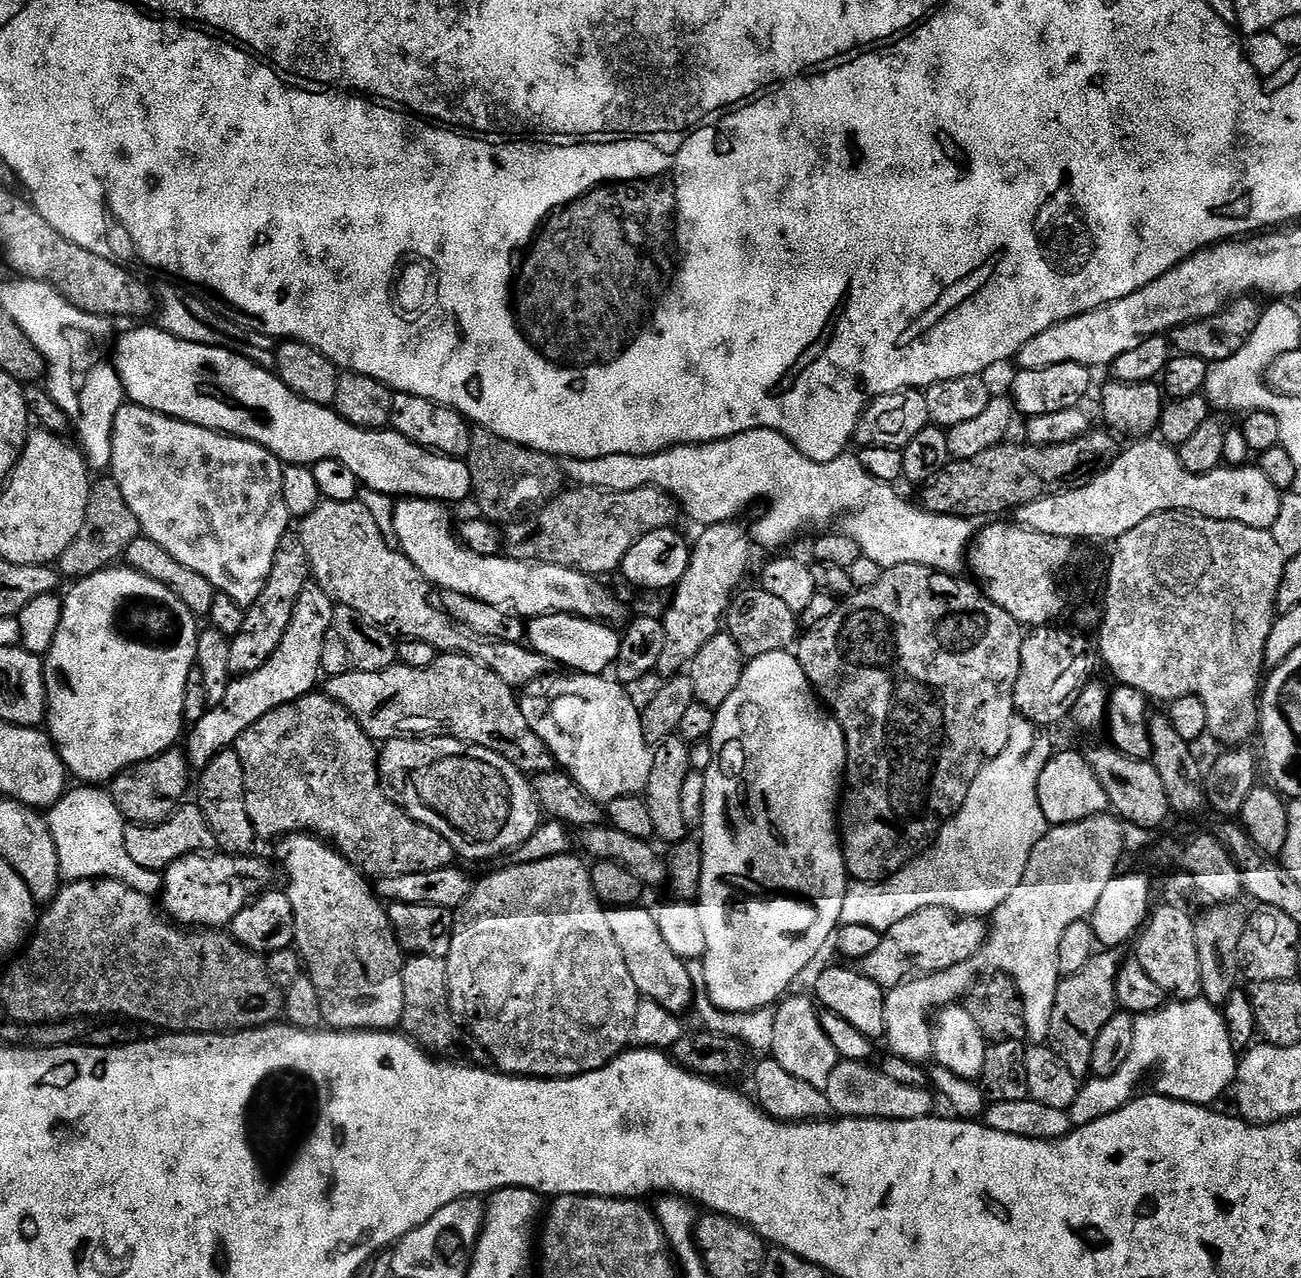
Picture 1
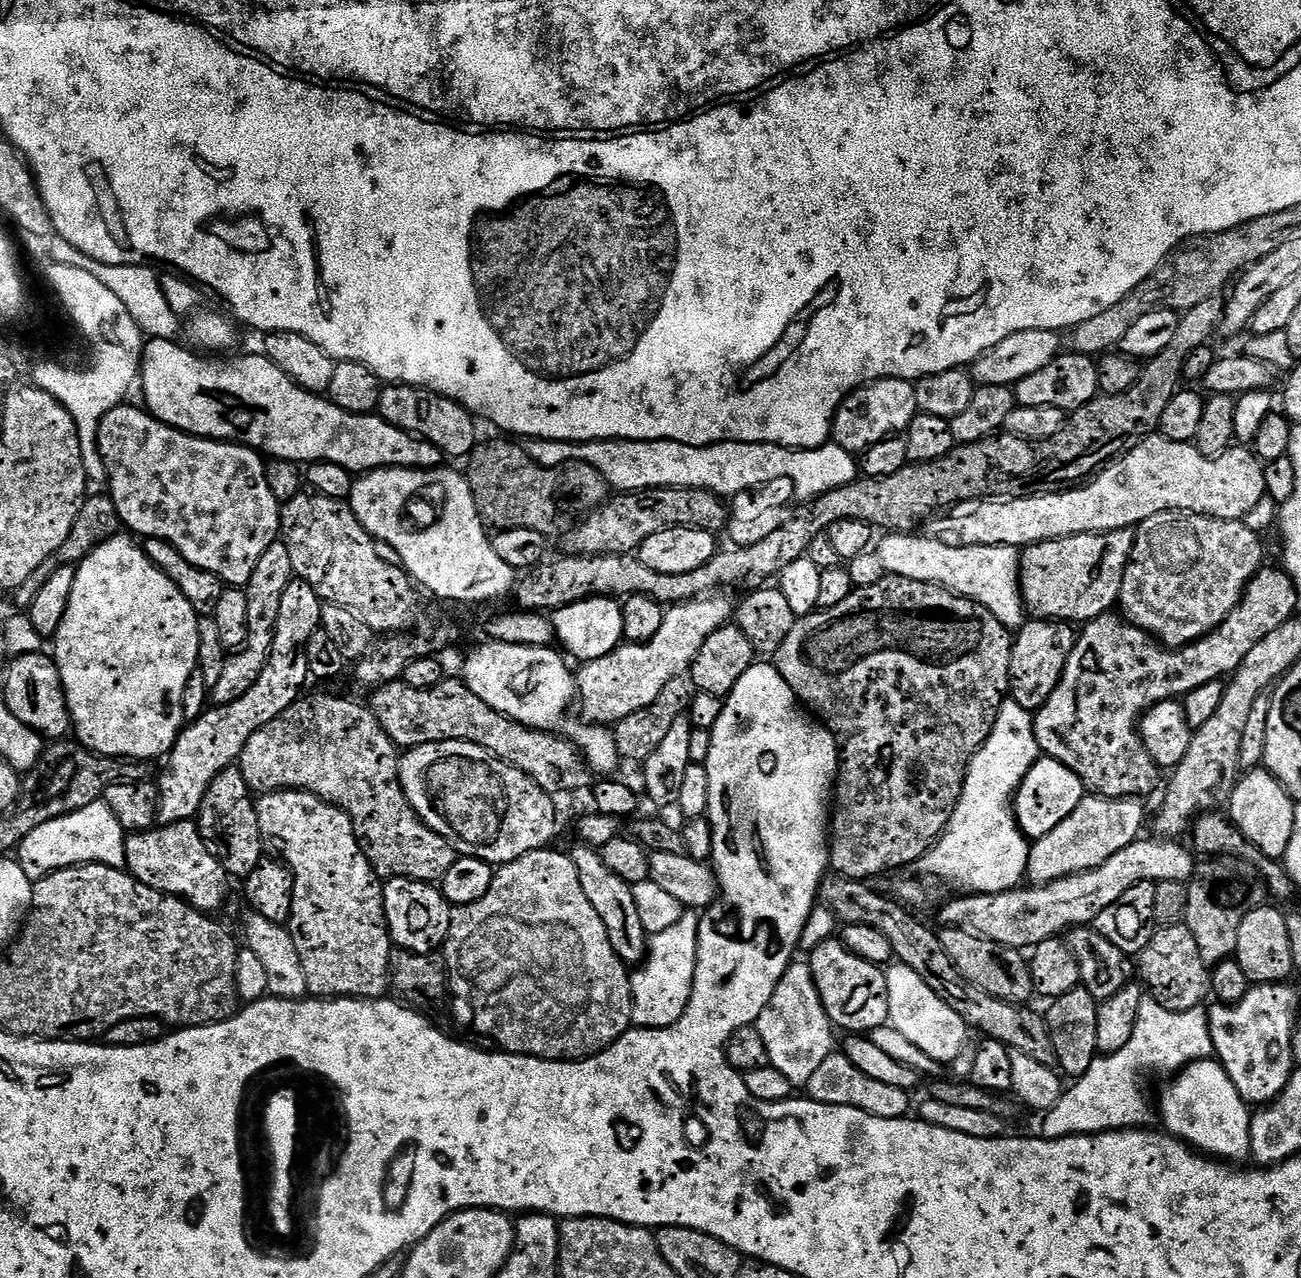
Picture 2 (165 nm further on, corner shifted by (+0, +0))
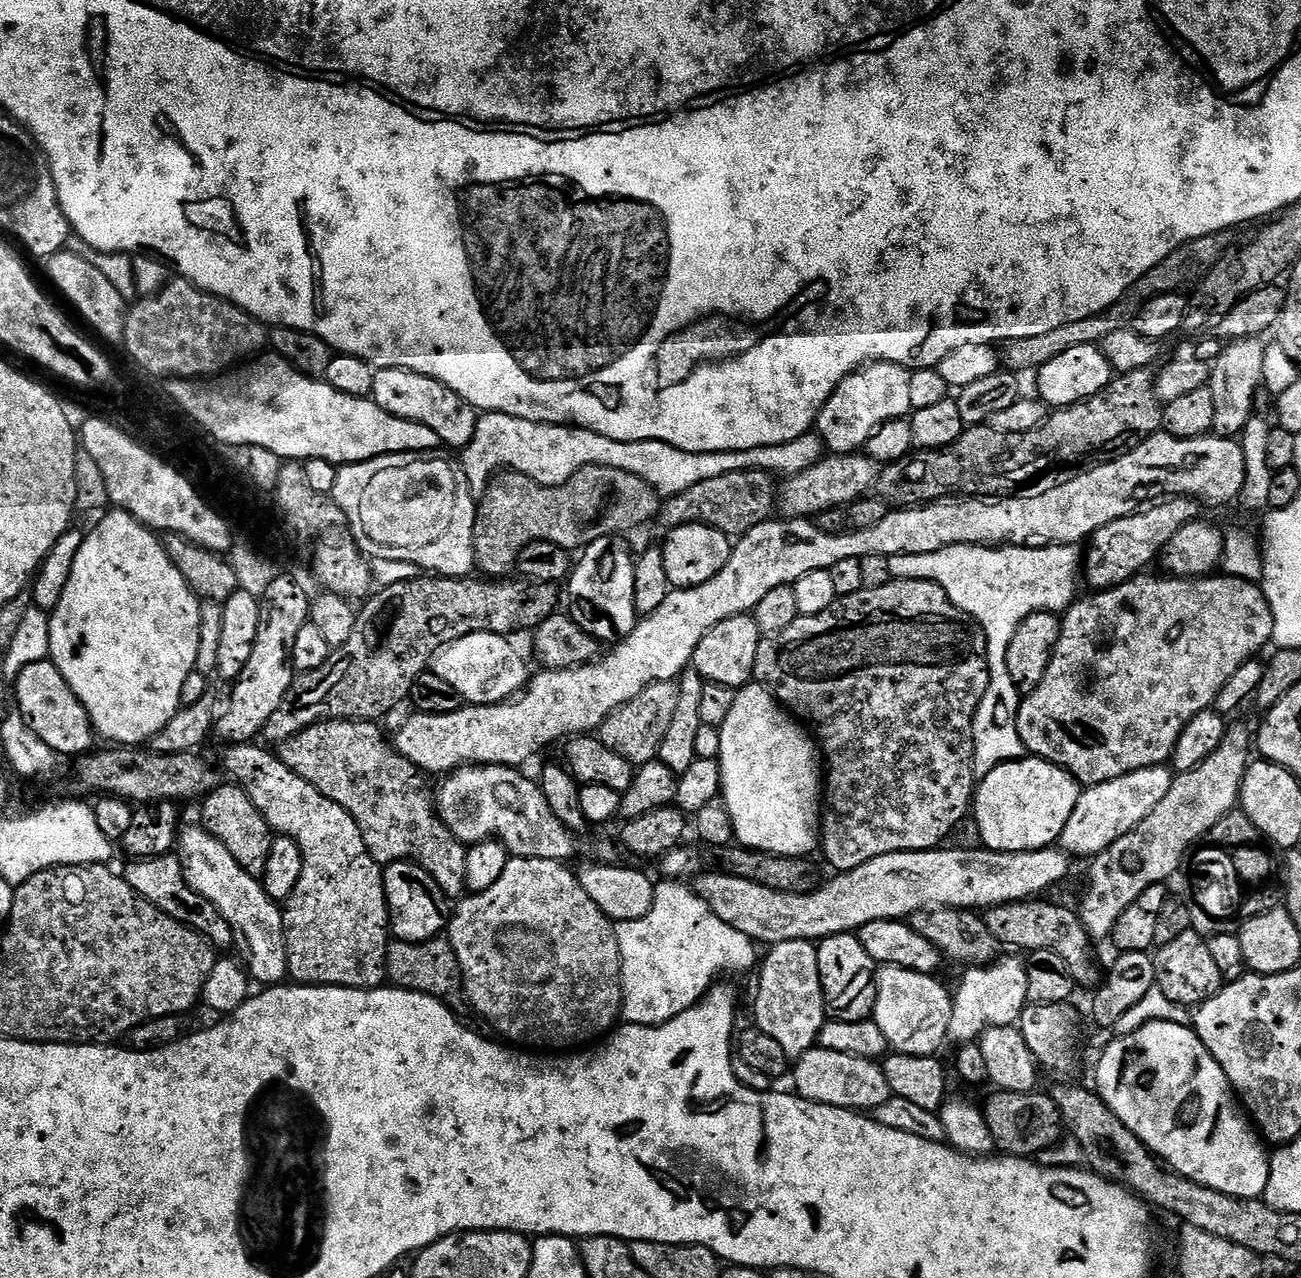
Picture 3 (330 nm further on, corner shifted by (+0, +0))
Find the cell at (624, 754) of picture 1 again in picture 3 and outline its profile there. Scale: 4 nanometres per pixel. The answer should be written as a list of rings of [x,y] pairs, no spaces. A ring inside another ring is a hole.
[[[493,632],[458,638],[436,651],[430,665],[431,671],[436,672],[438,678],[450,682],[450,686],[458,690],[461,701],[469,705],[501,704],[517,695],[530,679],[530,671],[528,672],[527,666],[524,665],[523,658],[516,653],[512,642],[509,637]]]

